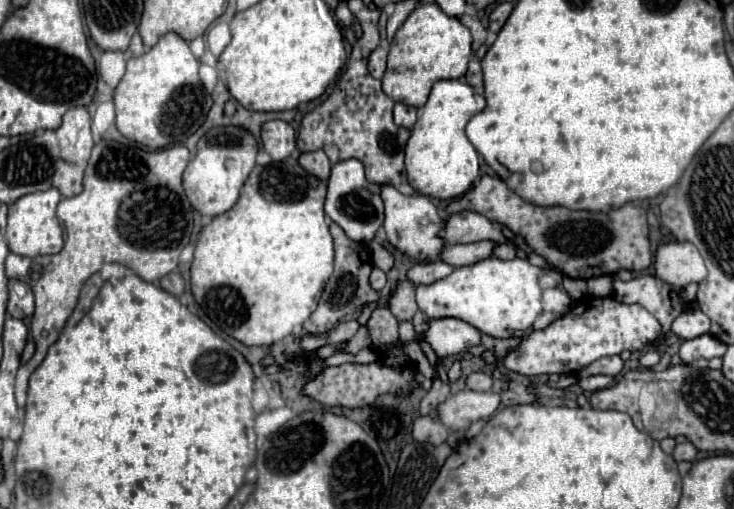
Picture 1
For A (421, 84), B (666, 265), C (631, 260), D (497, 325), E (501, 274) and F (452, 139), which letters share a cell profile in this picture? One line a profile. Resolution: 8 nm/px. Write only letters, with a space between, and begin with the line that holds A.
A
B
C
D E
F

